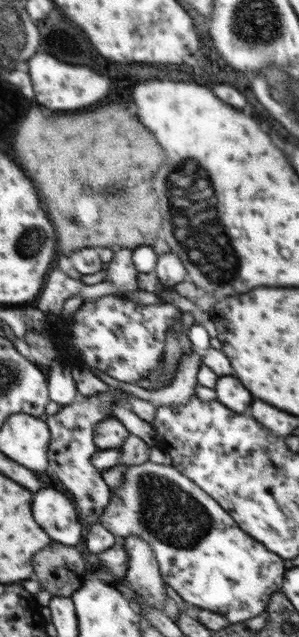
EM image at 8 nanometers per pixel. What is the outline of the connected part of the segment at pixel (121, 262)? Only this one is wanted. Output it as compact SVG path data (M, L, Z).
M126 247L114 248L114 258L108 264L108 269L103 281L111 281L121 291L120 296L124 297L122 293L129 293L129 291L139 291L138 285L138 270L132 261L133 250Z

